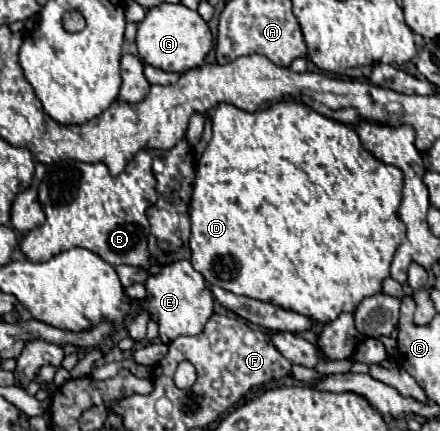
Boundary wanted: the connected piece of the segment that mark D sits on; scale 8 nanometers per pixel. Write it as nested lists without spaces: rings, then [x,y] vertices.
[[[294,99],[278,101],[270,105],[268,109],[260,109],[254,113],[238,109],[236,105],[230,105],[230,103],[220,103],[212,117],[212,131],[214,131],[212,141],[204,149],[196,167],[194,193],[190,201],[190,223],[192,223],[192,233],[190,233],[192,259],[190,261],[194,269],[204,275],[208,285],[218,285],[236,295],[248,295],[252,299],[274,303],[278,307],[308,315],[316,323],[330,323],[344,311],[354,313],[356,305],[360,305],[364,297],[376,295],[380,291],[382,281],[390,275],[390,263],[392,263],[394,251],[406,237],[406,227],[398,219],[398,207],[402,203],[402,187],[404,187],[404,175],[398,167],[386,165],[378,161],[370,151],[366,151],[352,125],[340,123],[336,119],[328,119],[316,113],[312,107]]]

